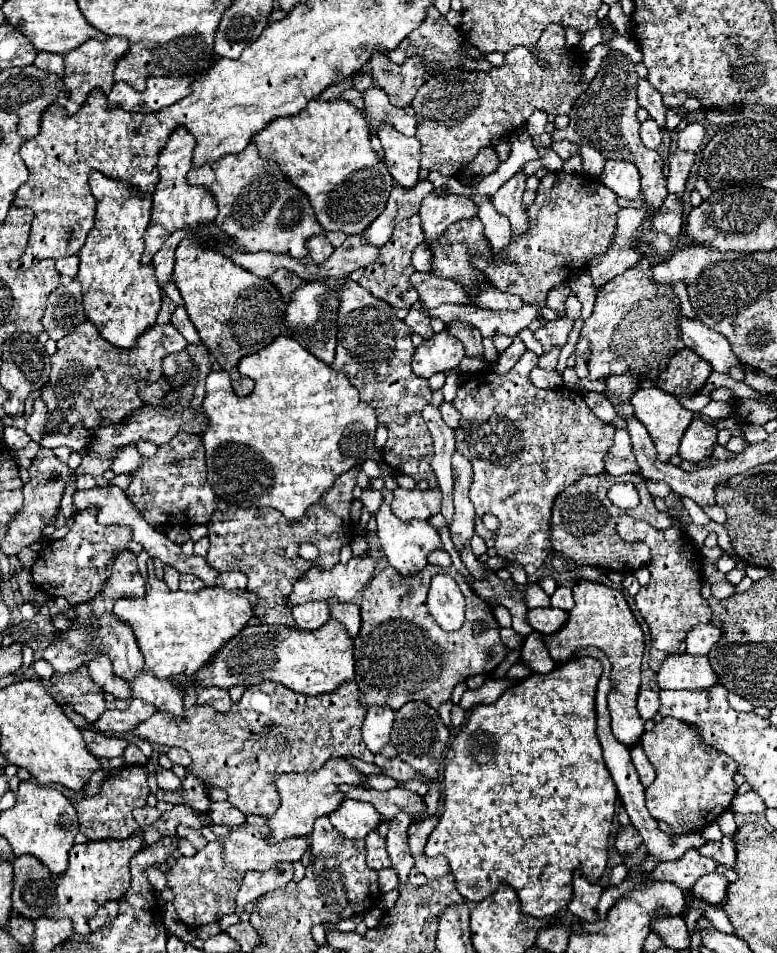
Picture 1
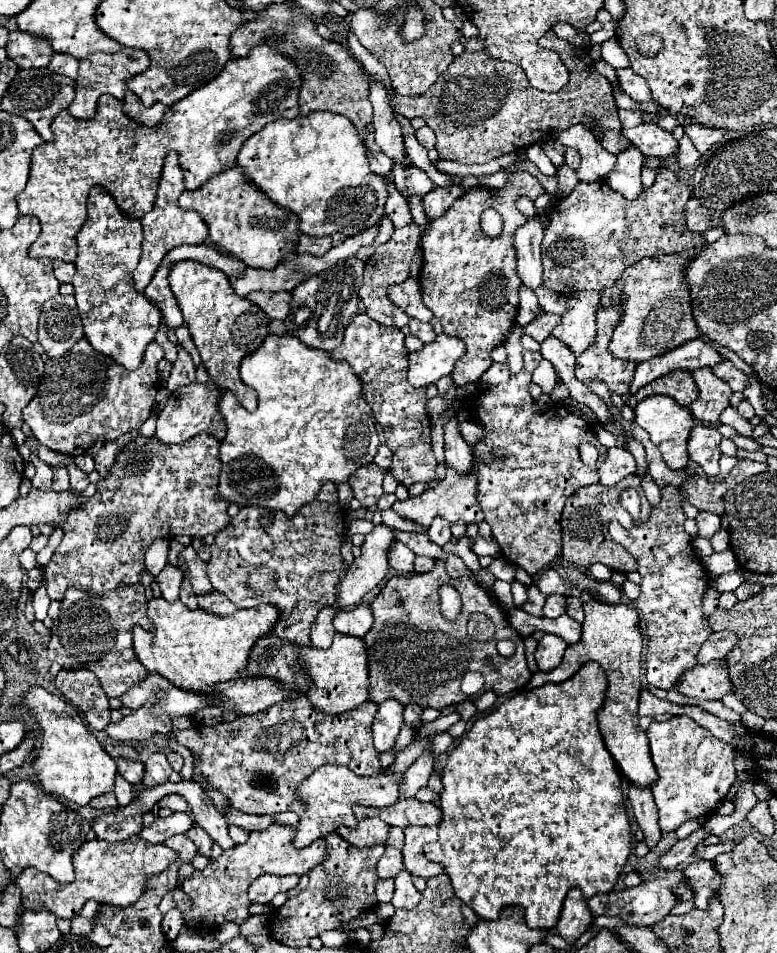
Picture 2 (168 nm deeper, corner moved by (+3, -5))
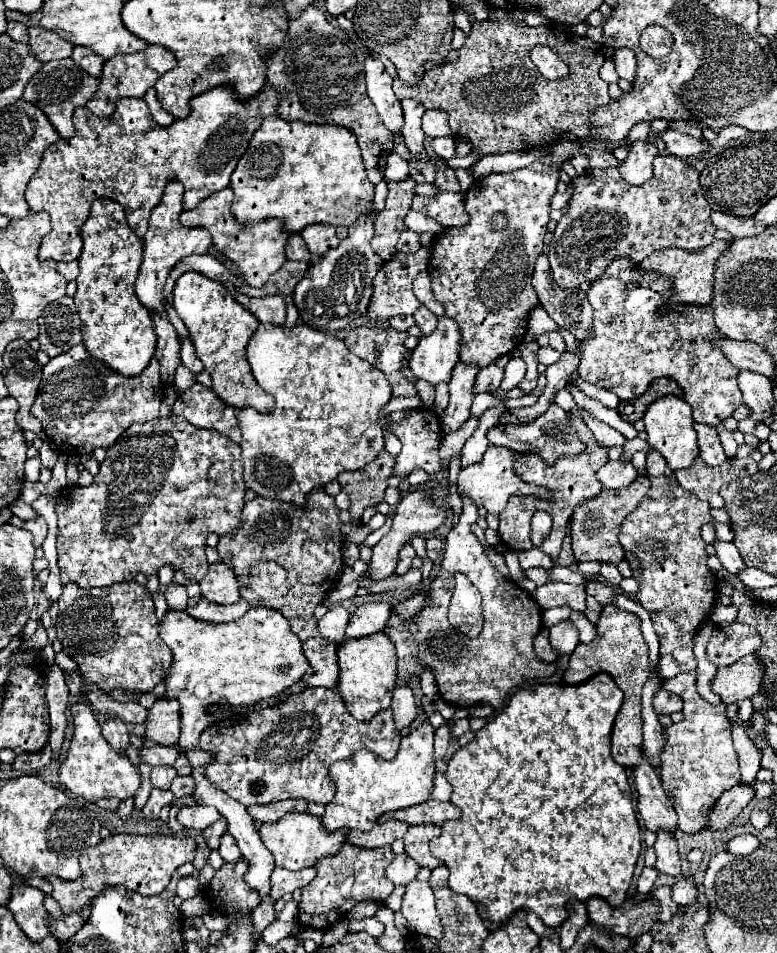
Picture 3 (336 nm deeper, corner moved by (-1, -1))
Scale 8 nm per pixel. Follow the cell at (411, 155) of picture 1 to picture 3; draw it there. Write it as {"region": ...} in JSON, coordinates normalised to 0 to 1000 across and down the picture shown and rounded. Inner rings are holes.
{"region":[[[472,61],[470,84],[472,84],[472,99],[480,105],[495,134],[511,141],[519,132],[519,115],[516,115],[516,107],[508,103],[503,92],[506,82],[498,78],[495,69],[488,63]]]}

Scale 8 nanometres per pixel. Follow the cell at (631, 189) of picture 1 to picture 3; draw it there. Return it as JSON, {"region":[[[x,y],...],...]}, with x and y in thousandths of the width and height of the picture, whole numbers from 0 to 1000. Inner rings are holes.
{"region":[[[820,147],[810,153],[810,162],[804,168],[797,170],[794,178],[804,187],[807,193],[825,195],[838,187],[840,180],[840,166],[846,164],[846,155],[833,147]]]}

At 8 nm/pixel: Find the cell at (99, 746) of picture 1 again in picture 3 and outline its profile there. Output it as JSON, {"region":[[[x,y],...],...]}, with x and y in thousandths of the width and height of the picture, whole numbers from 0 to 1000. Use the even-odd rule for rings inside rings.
{"region":[[[184,783],[179,787],[179,795],[194,804],[223,804],[230,789],[220,783]]]}

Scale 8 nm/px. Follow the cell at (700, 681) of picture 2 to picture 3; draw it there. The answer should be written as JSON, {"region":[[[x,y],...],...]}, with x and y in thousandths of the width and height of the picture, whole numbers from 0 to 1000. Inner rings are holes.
{"region":[[[959,688],[951,695],[923,701],[915,714],[915,724],[928,730],[933,739],[946,739],[949,735],[967,732],[979,724],[979,697],[972,688]]]}

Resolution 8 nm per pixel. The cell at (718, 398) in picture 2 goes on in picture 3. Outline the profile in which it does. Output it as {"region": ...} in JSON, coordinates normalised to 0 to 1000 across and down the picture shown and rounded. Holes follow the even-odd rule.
{"region":[[[802,271],[789,275],[755,306],[763,321],[766,350],[750,363],[743,390],[750,399],[792,411],[799,420],[825,416],[843,397],[866,397],[879,407],[882,422],[892,428],[892,441],[925,449],[956,424],[949,405],[949,386],[915,361],[918,353],[928,353],[920,344],[915,321],[876,321],[866,329],[848,329],[861,313],[861,304],[864,296],[853,288],[825,288],[815,275]]]}

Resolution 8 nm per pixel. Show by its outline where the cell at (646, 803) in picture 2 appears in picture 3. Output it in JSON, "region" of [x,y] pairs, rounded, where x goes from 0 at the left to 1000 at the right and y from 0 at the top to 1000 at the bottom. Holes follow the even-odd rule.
{"region":[[[846,871],[846,884],[843,884],[843,896],[846,896],[846,907],[843,911],[864,917],[864,919],[876,919],[876,905],[871,896],[871,881],[866,875],[858,871]]]}

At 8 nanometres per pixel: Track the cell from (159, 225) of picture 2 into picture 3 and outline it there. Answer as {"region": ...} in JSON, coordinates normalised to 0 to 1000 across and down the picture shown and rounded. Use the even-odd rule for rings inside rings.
{"region":[[[223,189],[212,195],[210,208],[202,214],[202,218],[197,218],[189,246],[184,248],[187,267],[184,267],[184,277],[179,281],[179,290],[174,296],[174,308],[179,317],[189,323],[207,325],[207,304],[210,304],[218,283],[228,277],[228,273],[243,267],[264,267],[266,260],[272,258],[269,243],[264,243],[261,239],[241,239],[230,235],[233,220],[236,220],[236,193],[230,189]]]}

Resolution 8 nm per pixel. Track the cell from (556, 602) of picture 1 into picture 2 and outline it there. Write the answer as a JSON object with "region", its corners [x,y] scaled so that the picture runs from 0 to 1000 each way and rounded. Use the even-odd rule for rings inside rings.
{"region":[[[743,625],[730,627],[730,644],[732,644],[737,651],[743,651],[743,653],[750,653],[750,651],[753,651],[750,632],[748,632]]]}

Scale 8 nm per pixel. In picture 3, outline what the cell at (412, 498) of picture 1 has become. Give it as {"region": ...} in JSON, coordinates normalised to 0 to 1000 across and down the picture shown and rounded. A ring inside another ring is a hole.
{"region":[[[629,468],[627,474],[622,476],[619,485],[611,485],[611,487],[591,493],[588,518],[606,523],[616,533],[624,533],[629,539],[645,539],[645,535],[650,535],[650,529],[658,518],[691,518],[696,523],[709,523],[709,518],[704,514],[691,514],[689,510],[681,510],[681,508],[671,506],[671,502],[663,499],[660,481],[663,481],[663,476],[655,470]]]}

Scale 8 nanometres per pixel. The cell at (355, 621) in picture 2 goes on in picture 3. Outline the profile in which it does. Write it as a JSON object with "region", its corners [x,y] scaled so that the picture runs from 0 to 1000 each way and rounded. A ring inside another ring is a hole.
{"region":[[[472,632],[457,638],[447,655],[449,669],[465,669],[490,663],[501,651],[503,636],[498,632]]]}

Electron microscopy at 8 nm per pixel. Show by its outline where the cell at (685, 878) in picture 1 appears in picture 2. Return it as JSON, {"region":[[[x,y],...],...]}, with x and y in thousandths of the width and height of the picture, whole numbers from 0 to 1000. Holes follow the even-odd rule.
{"region":[[[856,915],[853,921],[843,921],[843,923],[835,923],[833,928],[822,928],[817,932],[804,932],[799,936],[784,936],[784,938],[768,938],[763,942],[755,944],[758,949],[758,955],[763,961],[797,961],[804,970],[810,972],[840,972],[843,967],[853,965],[864,953],[869,951],[871,942],[866,938],[866,930],[876,928],[879,925],[879,917],[876,915]]]}

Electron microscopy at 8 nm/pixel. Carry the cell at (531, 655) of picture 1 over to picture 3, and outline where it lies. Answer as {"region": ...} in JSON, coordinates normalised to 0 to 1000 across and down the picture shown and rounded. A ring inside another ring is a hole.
{"region":[[[725,651],[714,657],[709,657],[707,659],[707,676],[717,684],[717,688],[732,688],[740,682],[740,678],[745,676],[743,659],[732,651]]]}

